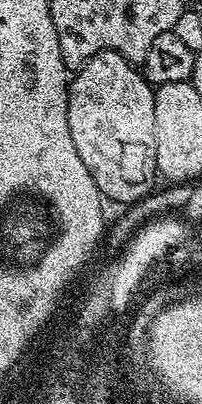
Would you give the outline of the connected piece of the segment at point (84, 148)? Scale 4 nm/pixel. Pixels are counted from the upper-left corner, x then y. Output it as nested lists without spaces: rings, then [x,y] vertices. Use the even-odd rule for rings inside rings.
[[[112,50],[98,52],[88,58],[81,68],[73,73],[66,94],[68,102],[68,130],[72,130],[72,142],[80,162],[88,166],[88,174],[96,182],[99,192],[107,201],[129,206],[145,198],[155,187],[158,176],[156,166],[156,106],[154,88],[135,65]]]

